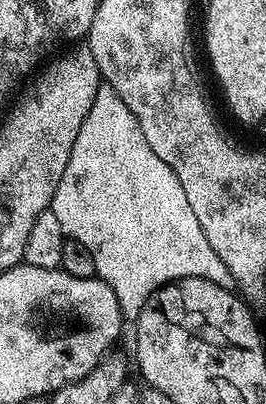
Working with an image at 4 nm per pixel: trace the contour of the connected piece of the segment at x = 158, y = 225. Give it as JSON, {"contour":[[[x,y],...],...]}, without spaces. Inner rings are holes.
{"contour":[[[102,84],[99,92],[95,92],[95,104],[91,104],[91,112],[87,112],[83,120],[83,128],[79,128],[79,136],[75,136],[75,148],[71,148],[71,160],[67,160],[67,168],[63,168],[63,180],[59,180],[59,188],[55,188],[51,208],[59,219],[59,224],[63,224],[65,237],[79,240],[79,244],[85,245],[87,252],[91,252],[91,256],[95,259],[97,277],[102,278],[115,292],[115,298],[119,300],[122,315],[126,319],[136,320],[139,312],[143,312],[149,297],[160,286],[166,286],[168,282],[177,282],[180,278],[202,278],[219,284],[219,288],[234,289],[233,276],[227,264],[223,264],[223,260],[215,253],[215,248],[211,248],[207,236],[203,236],[203,228],[195,217],[195,211],[191,209],[190,202],[187,201],[187,192],[183,192],[183,184],[179,184],[179,176],[175,176],[175,172],[167,168],[167,164],[163,164],[163,160],[159,160],[155,152],[151,152],[151,144],[147,144],[147,136],[143,136],[143,128],[139,128],[139,120],[135,120],[131,108],[127,108],[127,104],[119,100],[115,88],[107,84]]]}

